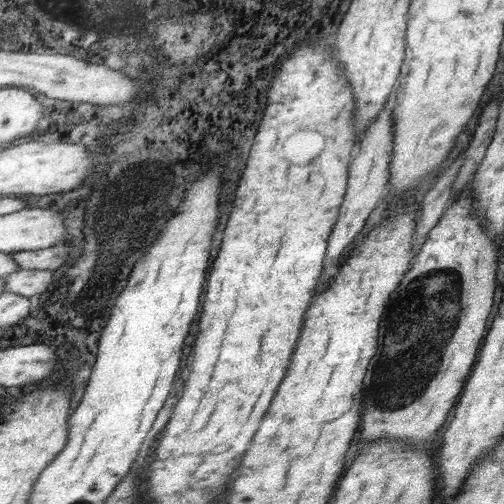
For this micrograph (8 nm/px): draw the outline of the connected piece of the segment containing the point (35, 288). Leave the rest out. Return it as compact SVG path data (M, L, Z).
M18 269L12 276L5 277L6 290L18 296L35 298L42 294L52 282L52 270Z

